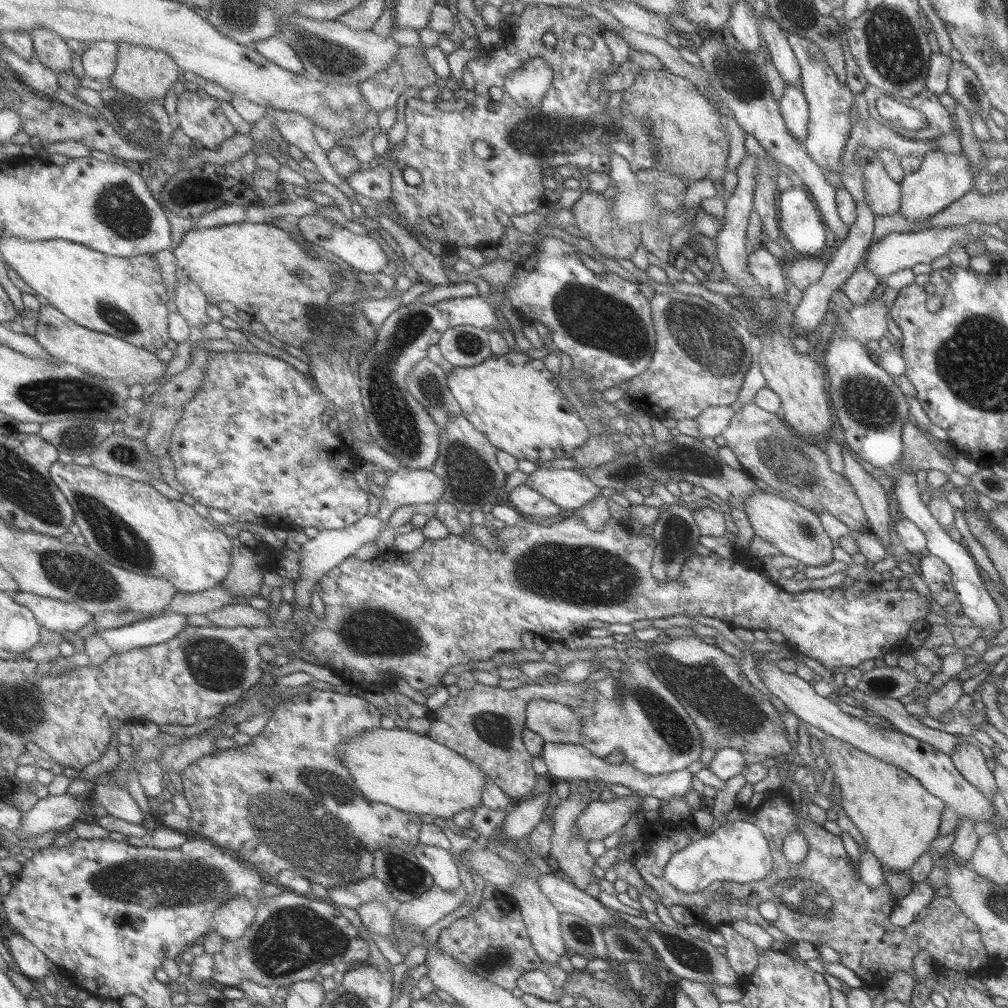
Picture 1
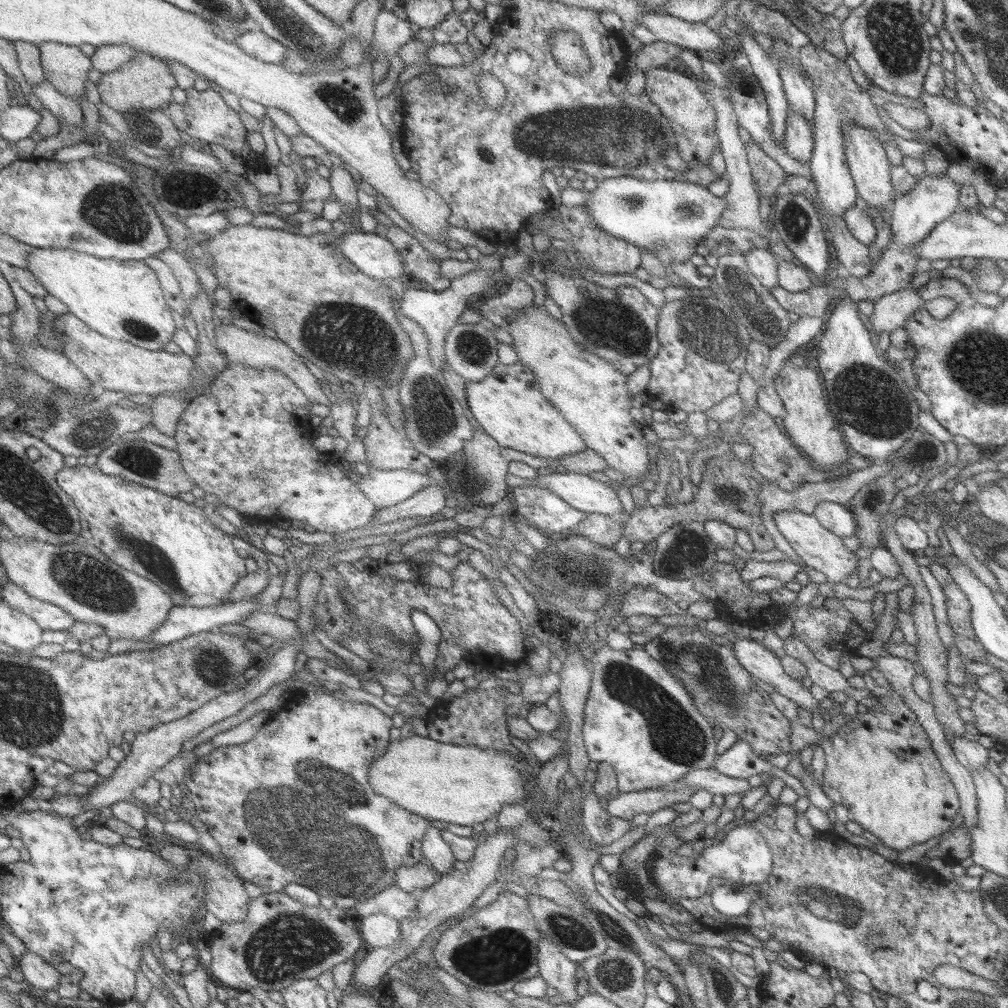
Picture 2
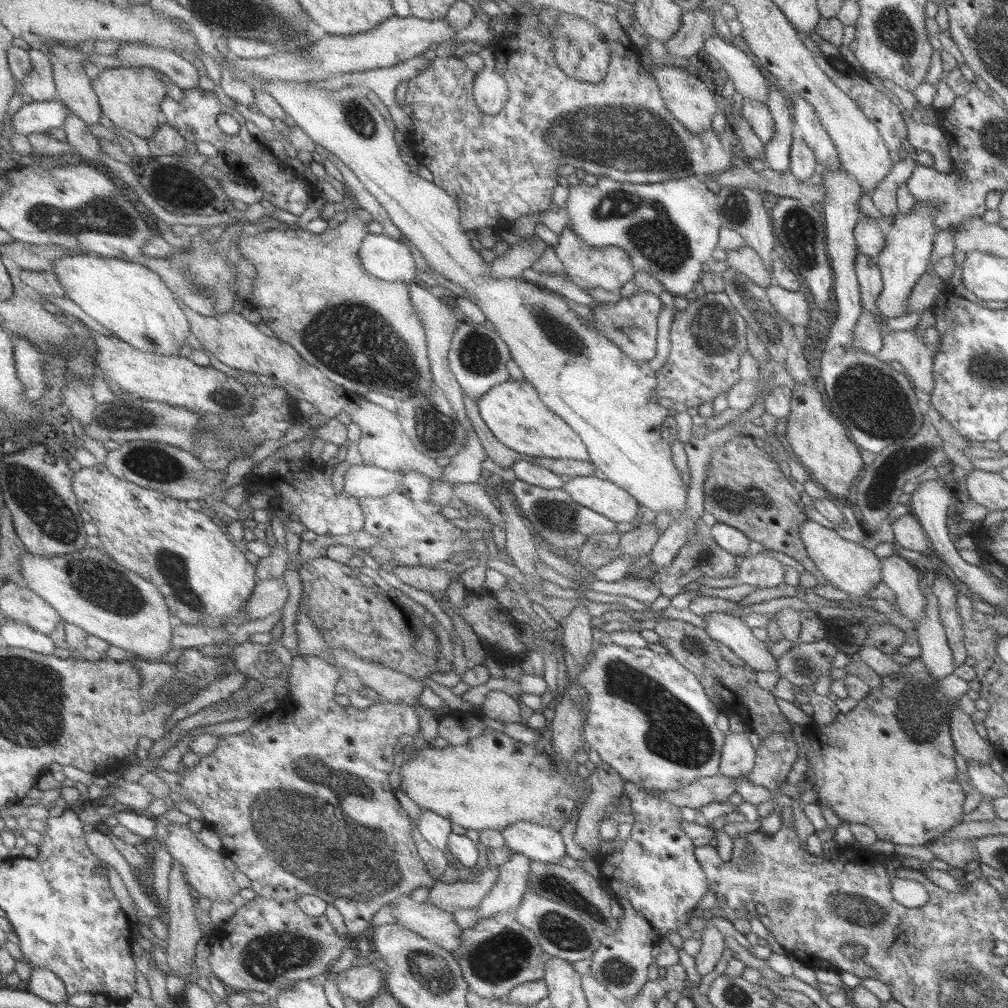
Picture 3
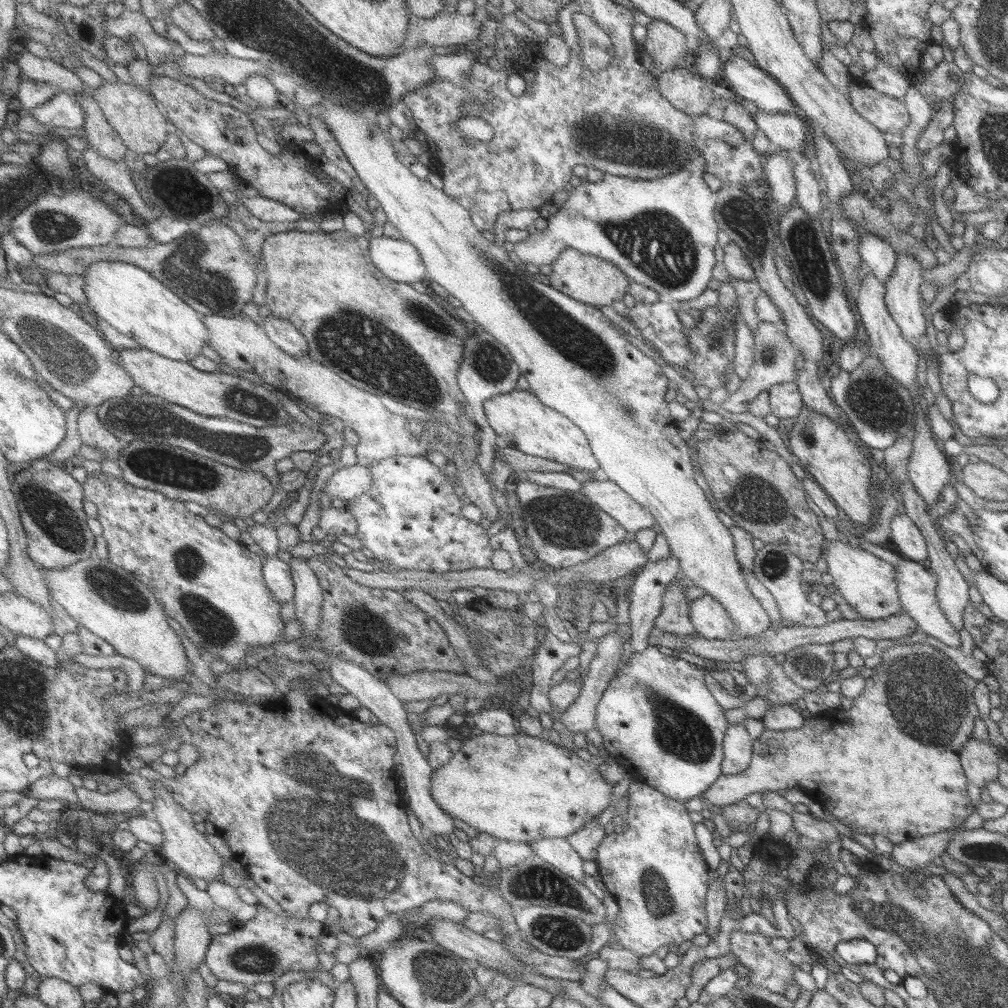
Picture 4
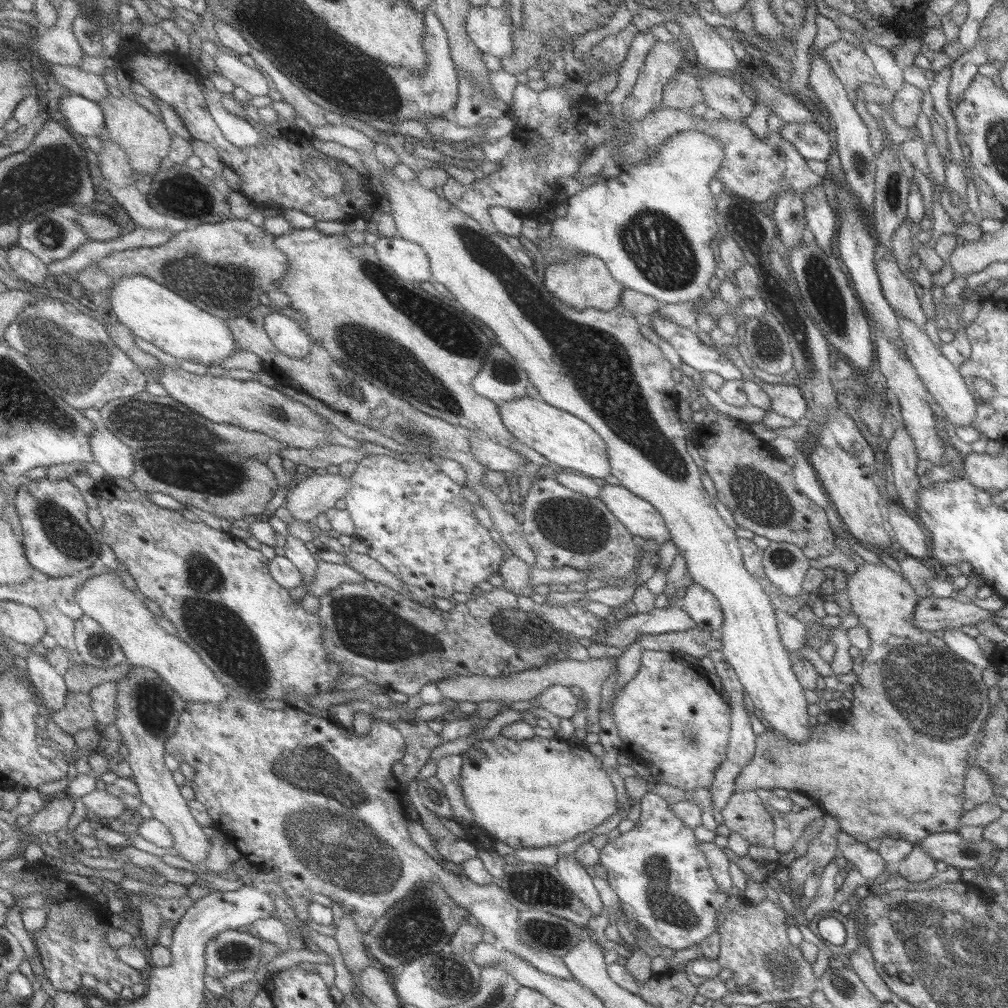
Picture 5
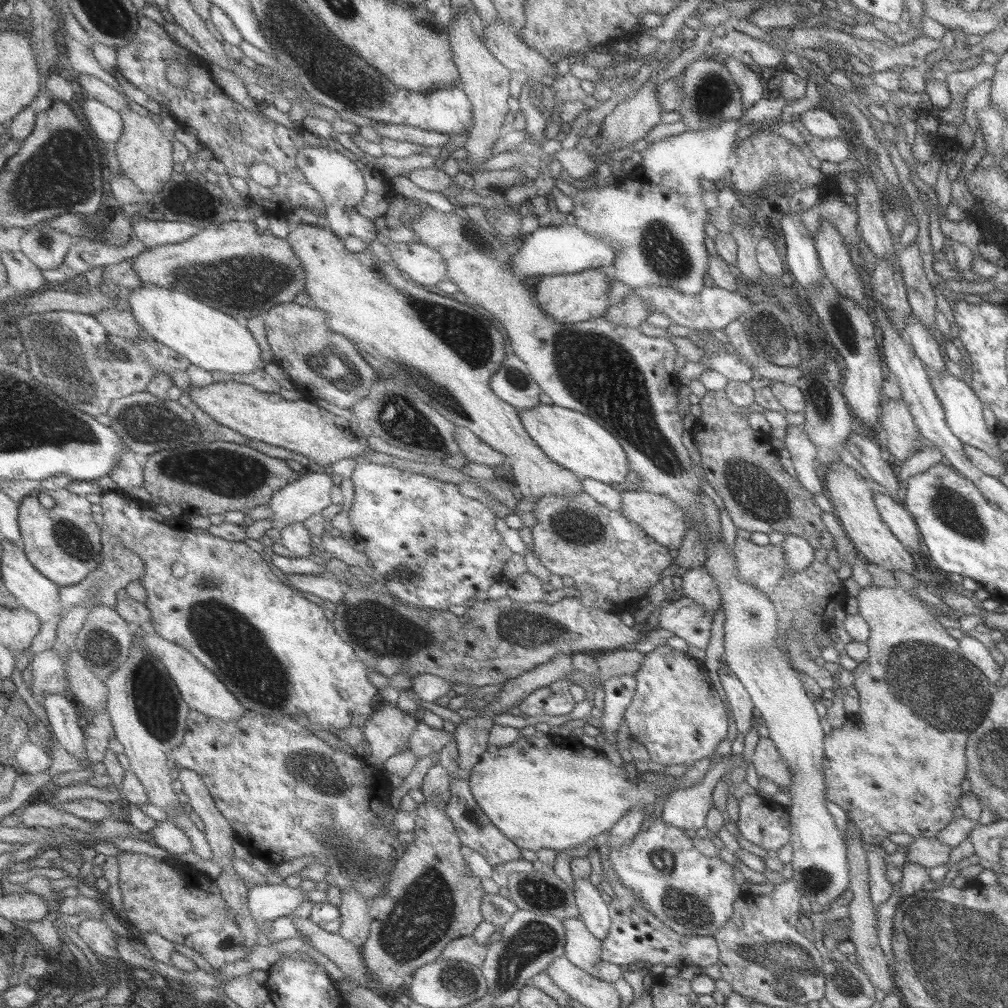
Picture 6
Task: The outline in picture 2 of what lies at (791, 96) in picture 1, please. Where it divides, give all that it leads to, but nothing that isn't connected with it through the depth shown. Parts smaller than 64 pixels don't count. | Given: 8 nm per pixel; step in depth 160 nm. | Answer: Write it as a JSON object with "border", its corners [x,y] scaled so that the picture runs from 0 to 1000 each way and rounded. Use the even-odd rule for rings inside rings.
{"border":[[[782,109],[776,145],[779,147],[779,153],[799,166],[807,148],[805,135],[805,126],[799,118],[794,113]]]}

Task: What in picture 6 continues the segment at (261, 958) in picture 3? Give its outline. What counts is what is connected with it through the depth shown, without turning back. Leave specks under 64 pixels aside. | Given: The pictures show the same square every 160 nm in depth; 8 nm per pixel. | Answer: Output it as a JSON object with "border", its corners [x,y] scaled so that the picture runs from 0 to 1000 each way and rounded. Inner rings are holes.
{"border":[[[122,844],[114,849],[118,857],[118,873],[117,879],[121,885],[121,897],[126,907],[127,915],[130,916],[132,924],[139,931],[144,927],[155,925],[165,931],[166,933],[176,937],[177,935],[183,936],[184,938],[190,940],[191,942],[197,944],[200,950],[206,954],[207,958],[211,960],[212,963],[220,962],[221,958],[227,958],[227,956],[233,956],[233,954],[241,953],[246,950],[246,940],[244,940],[244,928],[238,922],[232,907],[228,904],[228,900],[224,896],[224,892],[221,891],[220,883],[213,872],[209,872],[203,866],[195,864],[192,861],[188,861],[187,858],[177,856],[176,854],[169,852],[159,852],[154,849],[147,849],[144,846],[131,846],[130,844]]]}

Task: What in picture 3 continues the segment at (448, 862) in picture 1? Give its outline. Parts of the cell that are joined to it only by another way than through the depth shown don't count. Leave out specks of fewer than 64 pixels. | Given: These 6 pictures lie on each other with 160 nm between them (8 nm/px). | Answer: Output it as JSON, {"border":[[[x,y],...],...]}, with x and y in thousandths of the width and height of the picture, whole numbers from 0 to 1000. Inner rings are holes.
{"border":[[[418,802],[417,810],[414,812],[414,818],[421,833],[445,850],[443,841],[445,830],[449,827],[448,813],[429,804]]]}

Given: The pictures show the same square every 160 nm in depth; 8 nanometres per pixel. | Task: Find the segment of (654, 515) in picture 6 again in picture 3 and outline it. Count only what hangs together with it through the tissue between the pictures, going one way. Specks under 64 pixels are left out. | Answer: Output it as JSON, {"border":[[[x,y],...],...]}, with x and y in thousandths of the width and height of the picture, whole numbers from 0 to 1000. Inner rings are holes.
{"border":[[[589,471],[567,474],[561,479],[559,486],[573,499],[574,502],[592,507],[608,519],[628,519],[632,510],[632,499],[618,487],[600,476],[593,476]]]}

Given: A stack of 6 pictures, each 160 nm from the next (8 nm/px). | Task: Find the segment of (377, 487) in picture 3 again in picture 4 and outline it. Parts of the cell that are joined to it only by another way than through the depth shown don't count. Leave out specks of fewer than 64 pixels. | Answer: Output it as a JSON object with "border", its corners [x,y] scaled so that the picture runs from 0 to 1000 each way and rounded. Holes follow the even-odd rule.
{"border":[[[354,459],[333,466],[323,478],[321,486],[328,496],[348,497],[366,488],[370,482],[371,472],[367,463]]]}

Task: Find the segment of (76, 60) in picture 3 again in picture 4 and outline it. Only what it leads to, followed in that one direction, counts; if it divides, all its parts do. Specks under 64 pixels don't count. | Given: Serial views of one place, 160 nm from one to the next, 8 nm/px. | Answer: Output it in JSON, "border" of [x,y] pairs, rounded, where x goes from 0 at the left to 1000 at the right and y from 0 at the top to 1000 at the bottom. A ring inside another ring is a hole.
{"border":[[[90,92],[74,96],[85,109],[83,129],[88,145],[108,160],[122,160],[127,146],[118,136],[118,132],[108,123],[97,101]]]}

